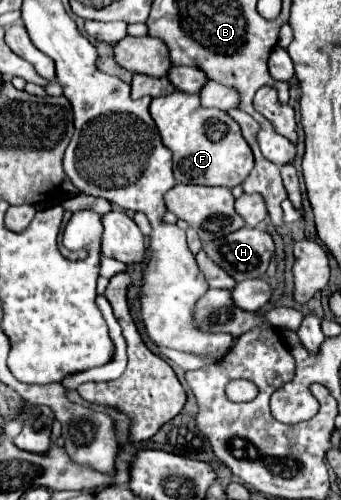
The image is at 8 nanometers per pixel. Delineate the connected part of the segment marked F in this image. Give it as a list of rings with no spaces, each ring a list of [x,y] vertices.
[[[172,92],[168,96],[152,98],[150,114],[156,122],[160,138],[174,154],[174,178],[180,184],[200,184],[190,180],[204,180],[202,186],[234,188],[254,168],[254,156],[248,142],[242,138],[238,122],[218,108],[202,108],[198,94]]]

